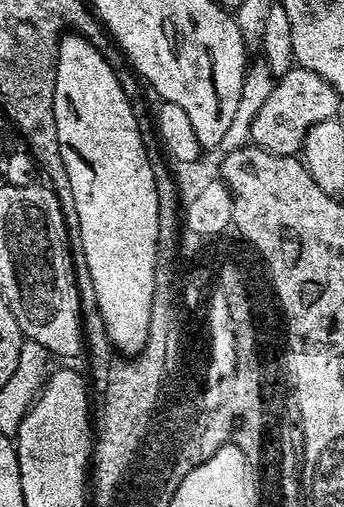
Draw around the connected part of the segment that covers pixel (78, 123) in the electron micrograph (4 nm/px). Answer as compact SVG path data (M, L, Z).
M77 31L70 32L70 37L65 37L56 46L57 74L54 77L55 91L53 92L53 106L55 107L55 131L59 131L59 155L63 155L63 167L67 167L67 179L71 179L71 195L75 203L75 211L79 219L79 231L81 232L80 253L85 257L83 266L87 271L87 279L95 287L95 299L99 307L99 315L105 324L105 334L110 346L114 341L121 344L121 349L135 350L137 346L144 348L148 339L148 325L151 323L151 311L153 292L156 289L157 278L157 246L161 236L161 221L159 219L159 195L155 187L155 175L151 175L151 166L147 159L147 151L140 139L139 127L136 126L132 108L129 106L129 98L124 94L117 78L117 70L109 61L92 45L88 36L82 36Z

